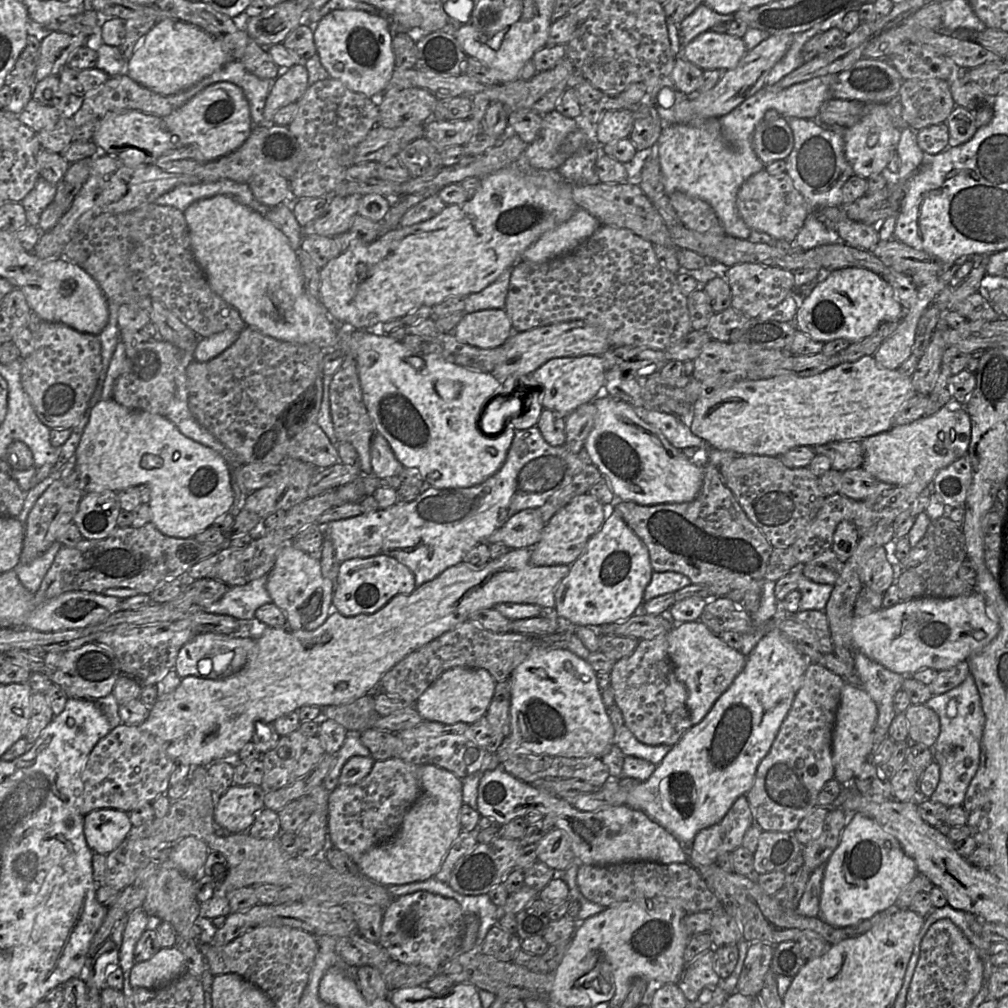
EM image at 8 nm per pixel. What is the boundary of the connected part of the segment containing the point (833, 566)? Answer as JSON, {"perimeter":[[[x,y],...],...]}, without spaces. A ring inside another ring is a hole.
{"perimeter":[[[827,549],[800,568],[809,580],[834,585],[842,572],[844,563],[838,559],[832,549]]]}

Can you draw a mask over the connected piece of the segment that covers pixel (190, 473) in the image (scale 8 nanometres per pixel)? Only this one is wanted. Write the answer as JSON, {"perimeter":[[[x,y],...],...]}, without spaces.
{"perimeter":[[[112,399],[101,400],[91,409],[75,458],[79,470],[78,488],[83,493],[119,492],[128,487],[147,485],[150,490],[150,523],[169,537],[195,537],[228,513],[234,502],[231,469],[218,452],[181,434],[165,416],[132,410]]]}

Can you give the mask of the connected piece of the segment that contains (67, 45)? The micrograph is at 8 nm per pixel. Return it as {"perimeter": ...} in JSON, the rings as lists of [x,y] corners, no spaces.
{"perimeter":[[[41,31],[40,54],[34,72],[35,82],[59,72],[67,66],[71,53],[85,44],[86,36],[56,31]]]}

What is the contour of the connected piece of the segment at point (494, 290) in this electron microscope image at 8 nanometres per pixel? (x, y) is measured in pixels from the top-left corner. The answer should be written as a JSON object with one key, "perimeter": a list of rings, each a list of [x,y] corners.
{"perimeter":[[[509,267],[483,290],[466,296],[464,312],[469,314],[480,310],[505,308],[512,271],[513,267]]]}

